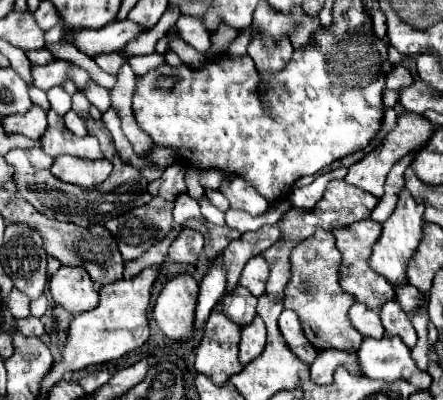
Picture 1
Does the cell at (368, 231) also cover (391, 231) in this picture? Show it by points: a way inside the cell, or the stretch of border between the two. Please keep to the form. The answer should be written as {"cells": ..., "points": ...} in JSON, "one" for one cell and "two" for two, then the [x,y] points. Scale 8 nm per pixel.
{"cells":"two","points":[[382,223],[382,235],[374,246],[369,263],[372,270],[375,270],[396,288]]}

